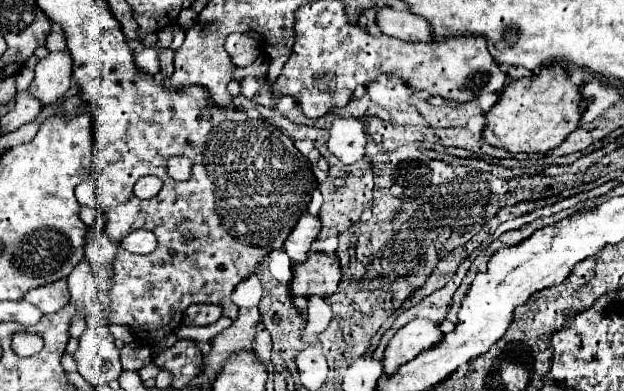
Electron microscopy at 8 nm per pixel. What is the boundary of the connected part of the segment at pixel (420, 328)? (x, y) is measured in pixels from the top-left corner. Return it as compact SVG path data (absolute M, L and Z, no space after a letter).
M413 319L395 333L383 355L383 371L393 375L399 365L415 359L443 339L443 331L431 319Z

